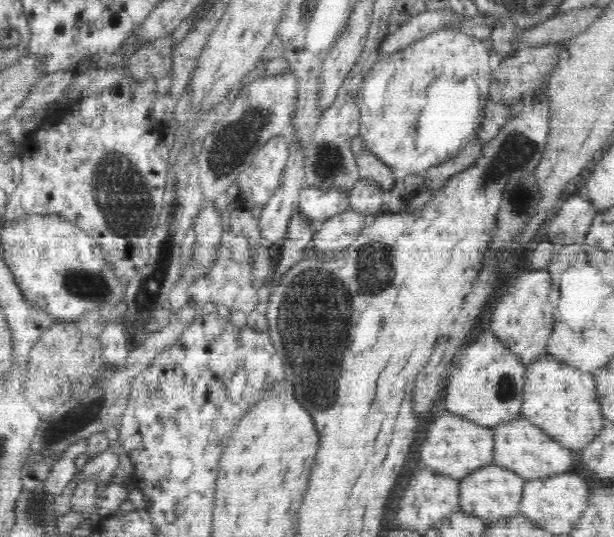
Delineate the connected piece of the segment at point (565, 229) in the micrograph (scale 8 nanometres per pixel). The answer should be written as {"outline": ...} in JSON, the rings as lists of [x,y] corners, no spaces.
{"outline":[[[578,194],[576,198],[570,198],[566,202],[562,202],[562,208],[558,212],[558,216],[554,216],[554,220],[548,226],[548,236],[546,240],[552,244],[574,244],[580,250],[580,244],[584,246],[586,233],[597,210],[592,208],[586,200],[580,200]]]}

